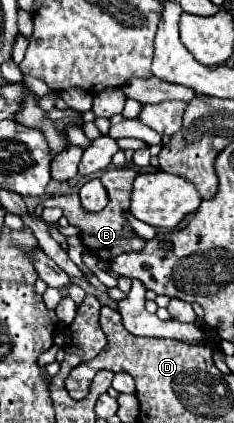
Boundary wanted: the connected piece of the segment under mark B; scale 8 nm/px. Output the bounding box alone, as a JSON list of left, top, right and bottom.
[47,168,147,262]

